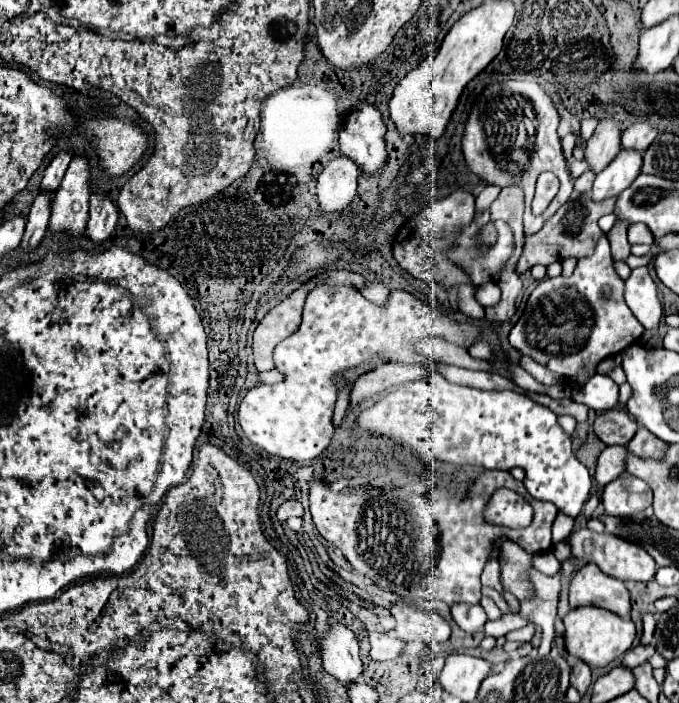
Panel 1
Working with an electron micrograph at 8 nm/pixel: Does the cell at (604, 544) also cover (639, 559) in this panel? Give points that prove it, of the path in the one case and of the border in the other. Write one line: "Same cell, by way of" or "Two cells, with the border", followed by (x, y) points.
Same cell, by way of (621, 553)

